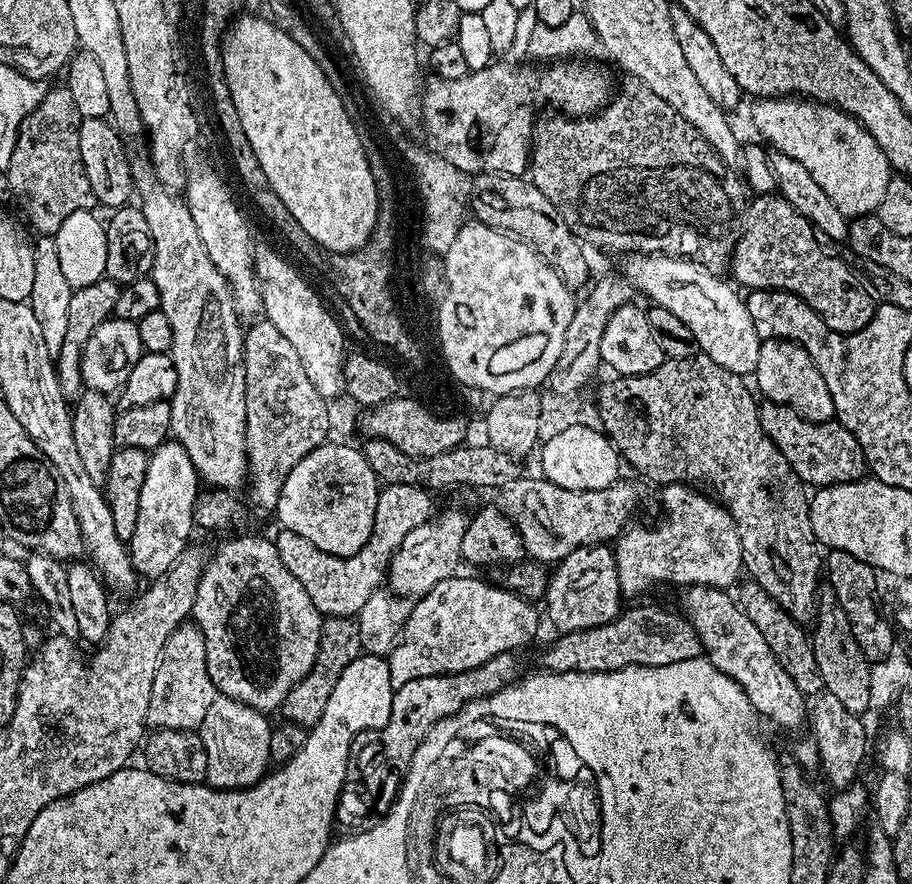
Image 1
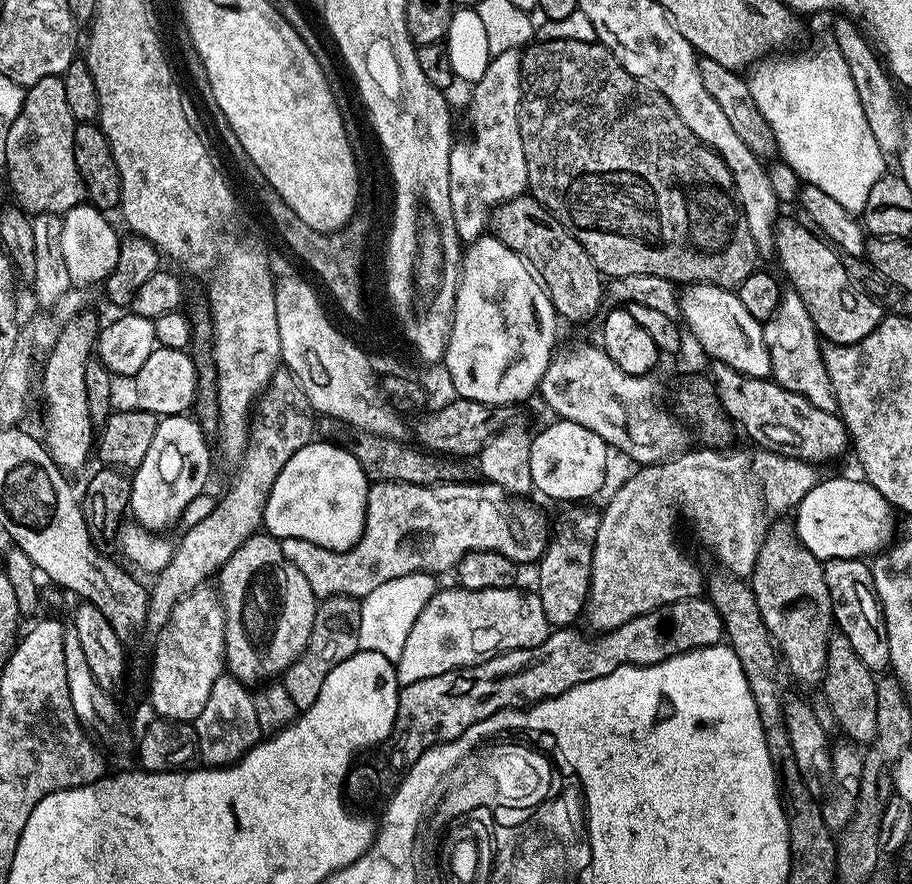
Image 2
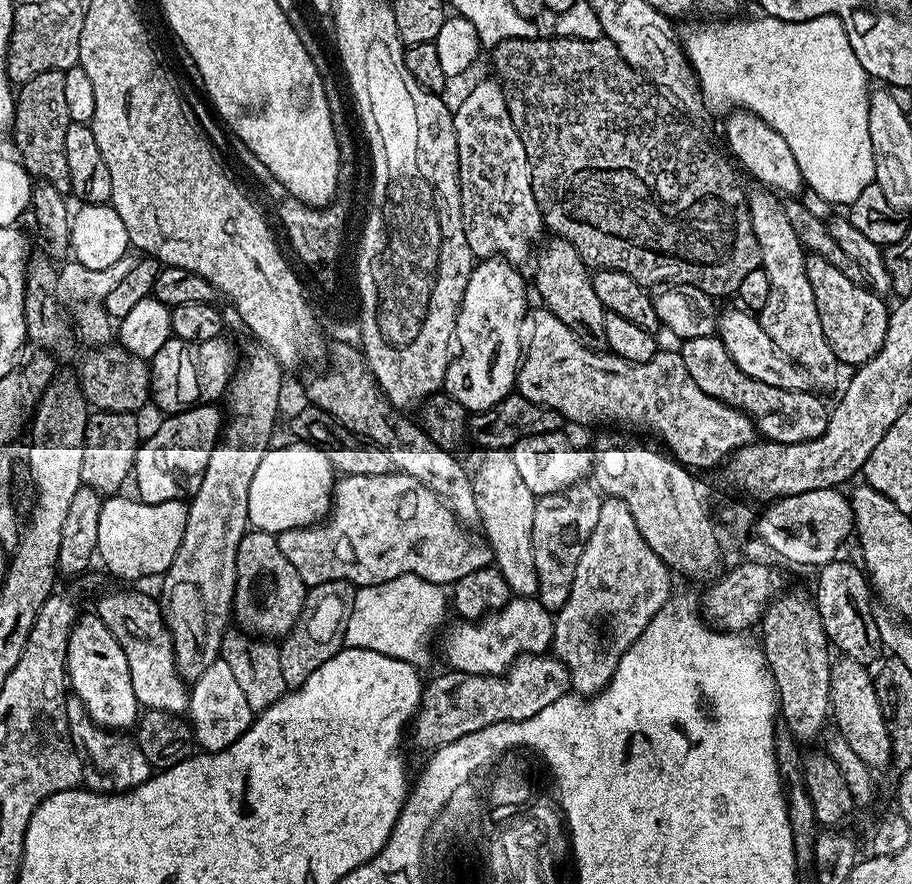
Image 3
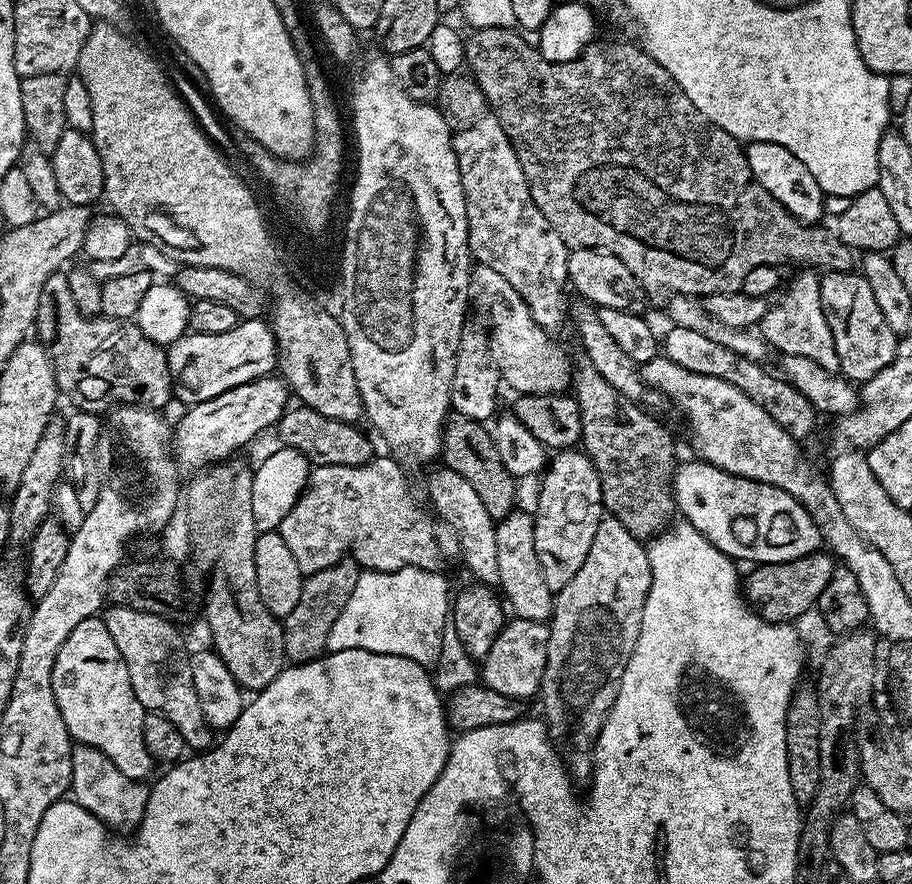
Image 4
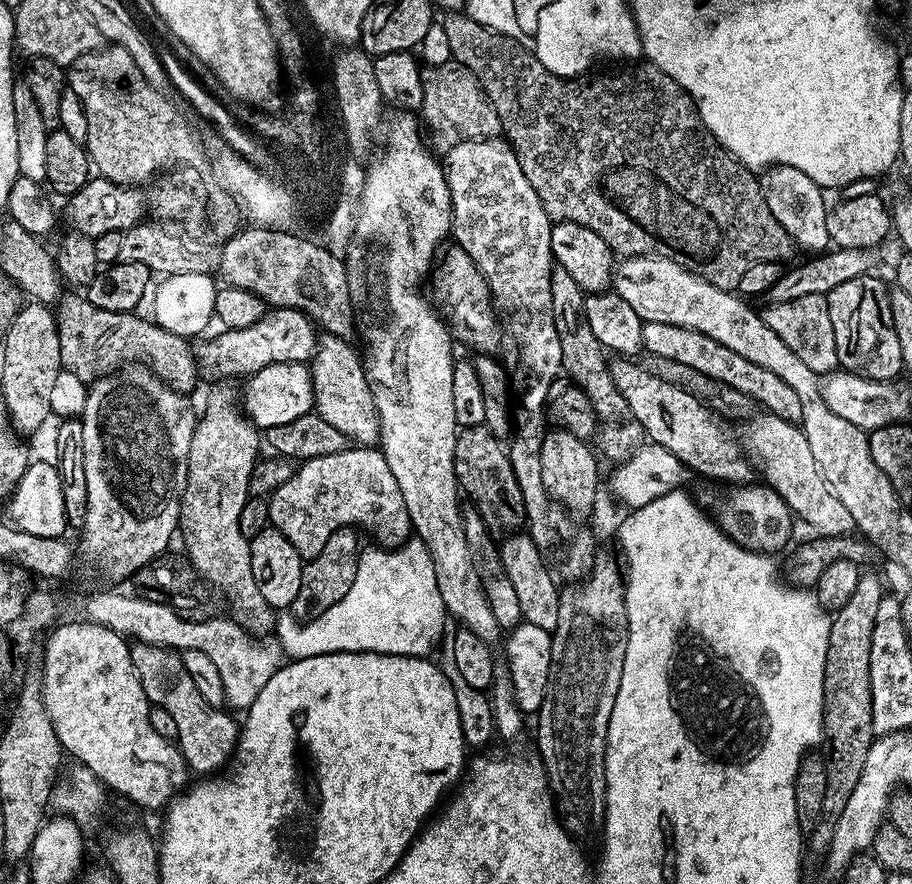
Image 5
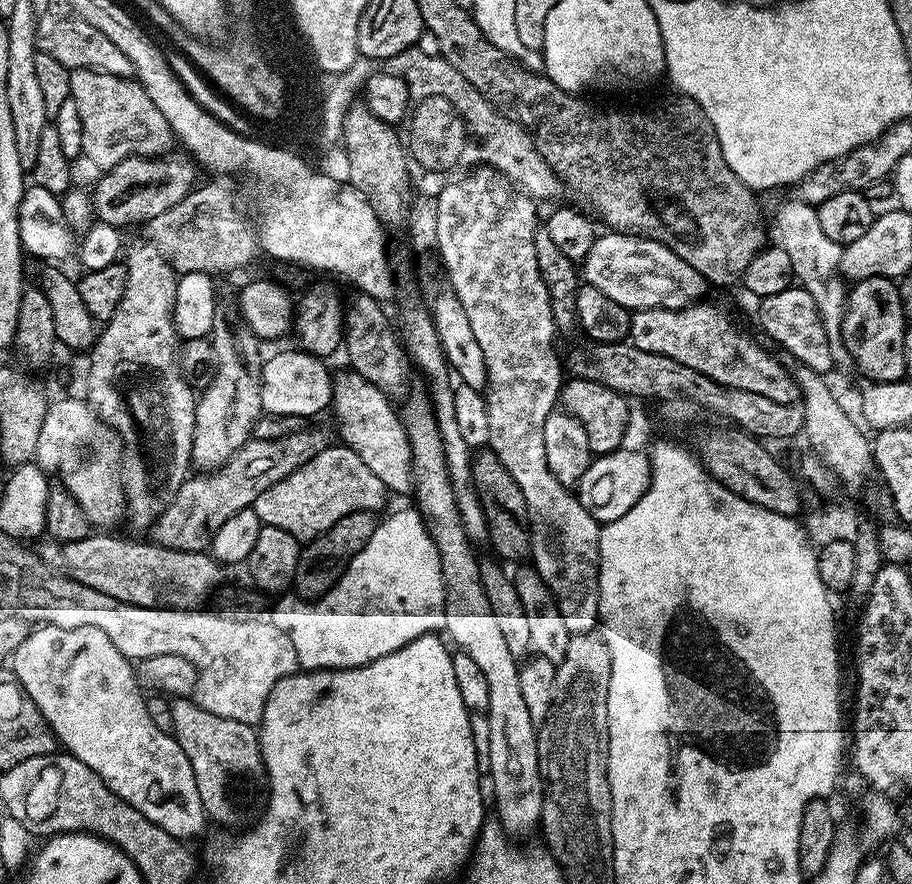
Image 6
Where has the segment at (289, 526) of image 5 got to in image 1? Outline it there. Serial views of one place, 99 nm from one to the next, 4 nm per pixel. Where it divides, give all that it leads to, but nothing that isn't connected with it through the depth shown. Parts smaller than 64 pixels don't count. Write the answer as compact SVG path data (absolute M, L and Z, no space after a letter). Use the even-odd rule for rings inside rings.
M537 478L532 488L536 493L525 494L520 509L514 513L514 521L523 551L528 551L533 561L544 566L566 559L575 548L604 546L615 541L629 527L628 519L636 508L636 488L623 482L593 492L571 492L554 482ZM390 484L381 487L378 506L376 507L376 525L372 528L372 537L364 543L364 548L358 550L352 556L332 556L329 552L318 550L306 538L287 530L281 531L280 537L275 537L274 543L278 550L278 558L282 558L282 566L302 582L302 590L310 594L310 602L319 610L321 617L350 616L355 617L366 606L366 602L372 597L372 593L381 587L385 579L388 564L392 561L392 554L399 550L400 544L420 524L427 524L433 519L432 500L429 493L423 487L414 484Z

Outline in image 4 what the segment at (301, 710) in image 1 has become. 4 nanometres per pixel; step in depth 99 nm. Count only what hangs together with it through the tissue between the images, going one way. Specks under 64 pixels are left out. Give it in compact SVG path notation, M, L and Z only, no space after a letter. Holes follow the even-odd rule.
M345 558L334 566L326 566L324 570L305 576L298 606L294 606L294 610L290 610L290 614L282 620L285 654L292 664L305 664L308 660L315 660L327 649L330 630L344 609L344 603L350 598L361 571L355 560Z

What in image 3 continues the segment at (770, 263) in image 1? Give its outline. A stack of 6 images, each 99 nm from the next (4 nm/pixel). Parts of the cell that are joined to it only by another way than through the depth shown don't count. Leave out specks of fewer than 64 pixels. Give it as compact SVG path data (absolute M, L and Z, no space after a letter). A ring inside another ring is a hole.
M809 255L804 265L810 278L810 290L814 290L822 334L826 334L826 342L830 342L830 350L834 350L841 365L859 366L874 358L874 354L882 350L882 342L886 338L889 305L884 305L885 301L872 288L863 283L850 282L850 278L846 278L838 266L830 266L826 258Z

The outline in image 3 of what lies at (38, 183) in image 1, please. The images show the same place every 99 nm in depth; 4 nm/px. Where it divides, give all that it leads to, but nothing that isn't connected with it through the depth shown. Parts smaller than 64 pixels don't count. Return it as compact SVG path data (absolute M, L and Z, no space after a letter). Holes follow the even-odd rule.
M46 70L19 85L15 93L16 113L10 137L16 143L15 155L29 176L46 184L63 185L68 179L66 130L70 123L66 110L66 78L61 70Z

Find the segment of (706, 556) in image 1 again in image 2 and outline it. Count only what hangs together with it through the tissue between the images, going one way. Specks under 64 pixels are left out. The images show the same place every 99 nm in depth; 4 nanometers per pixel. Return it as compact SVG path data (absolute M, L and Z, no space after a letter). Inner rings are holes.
M696 446L687 452L665 460L663 464L645 464L635 469L636 473L613 494L608 505L600 512L600 525L592 541L592 573L588 583L586 617L593 633L609 632L630 618L653 612L667 604L701 595L706 580L684 557L676 545L672 527L676 515L681 512L692 523L696 536L716 555L721 569L741 578L751 577L758 550L768 529L788 508L798 505L814 485L820 483L817 465L804 460L783 456L771 450L748 446L745 452L717 450L707 446Z

